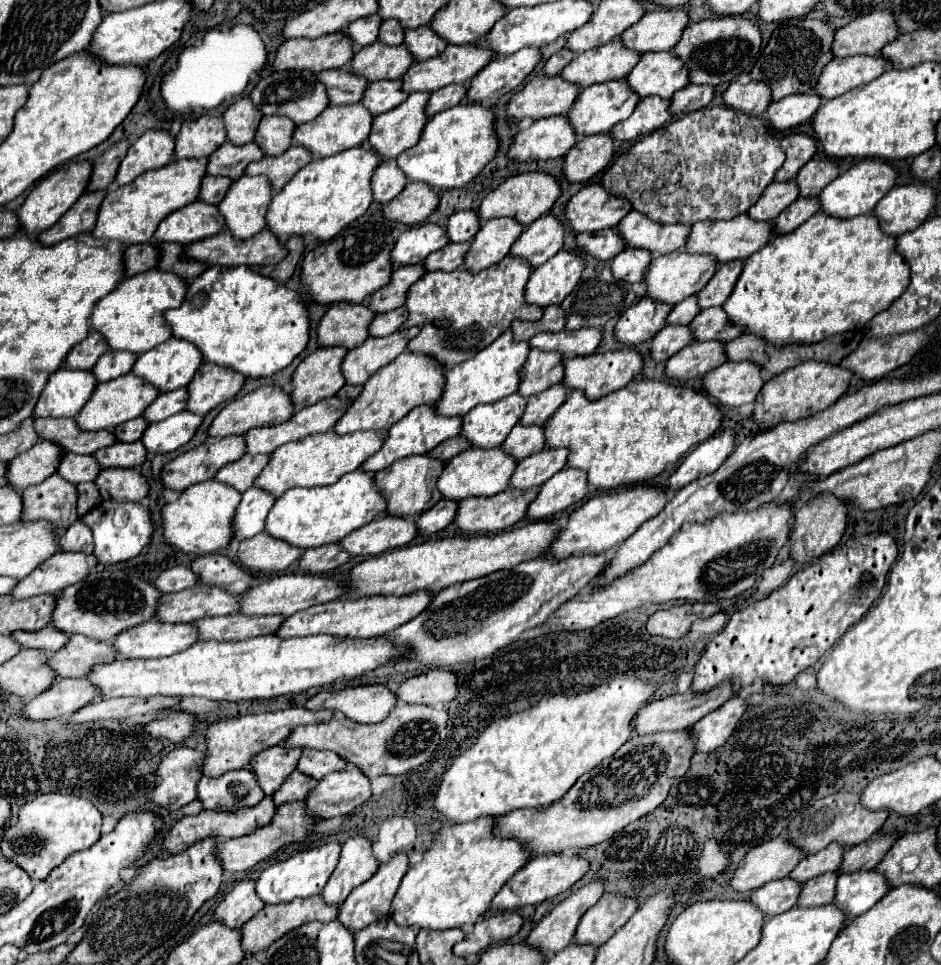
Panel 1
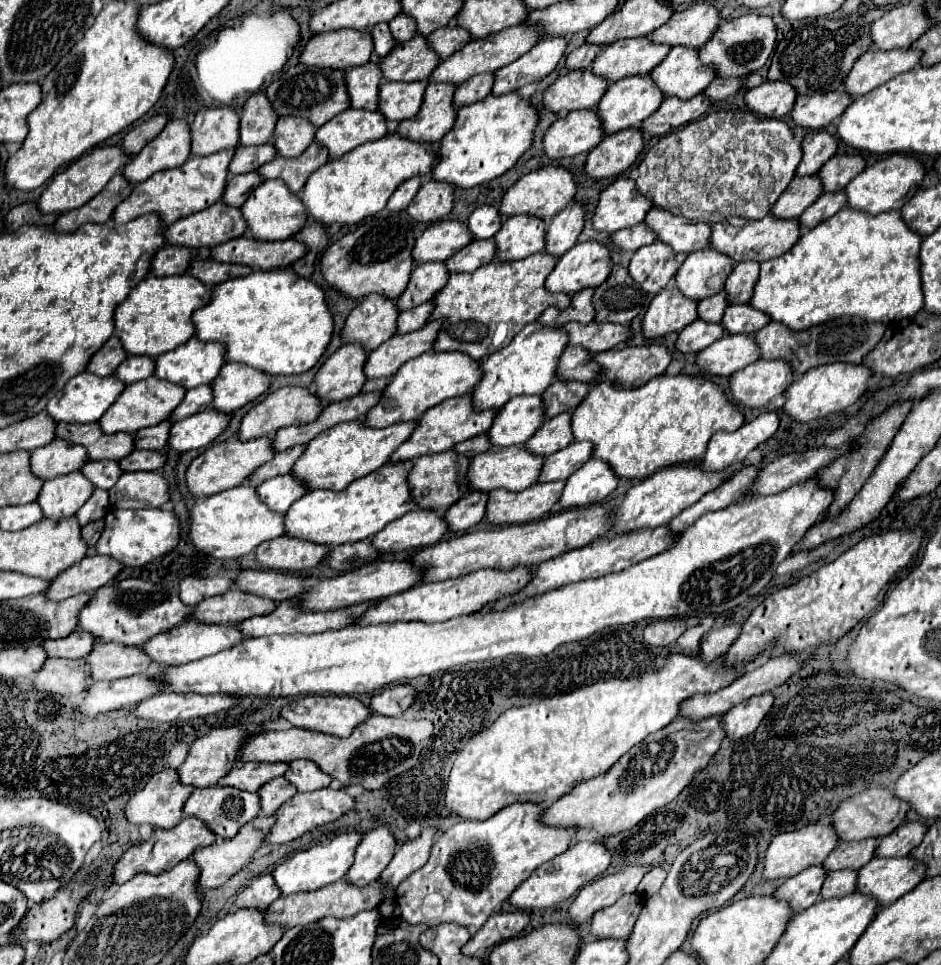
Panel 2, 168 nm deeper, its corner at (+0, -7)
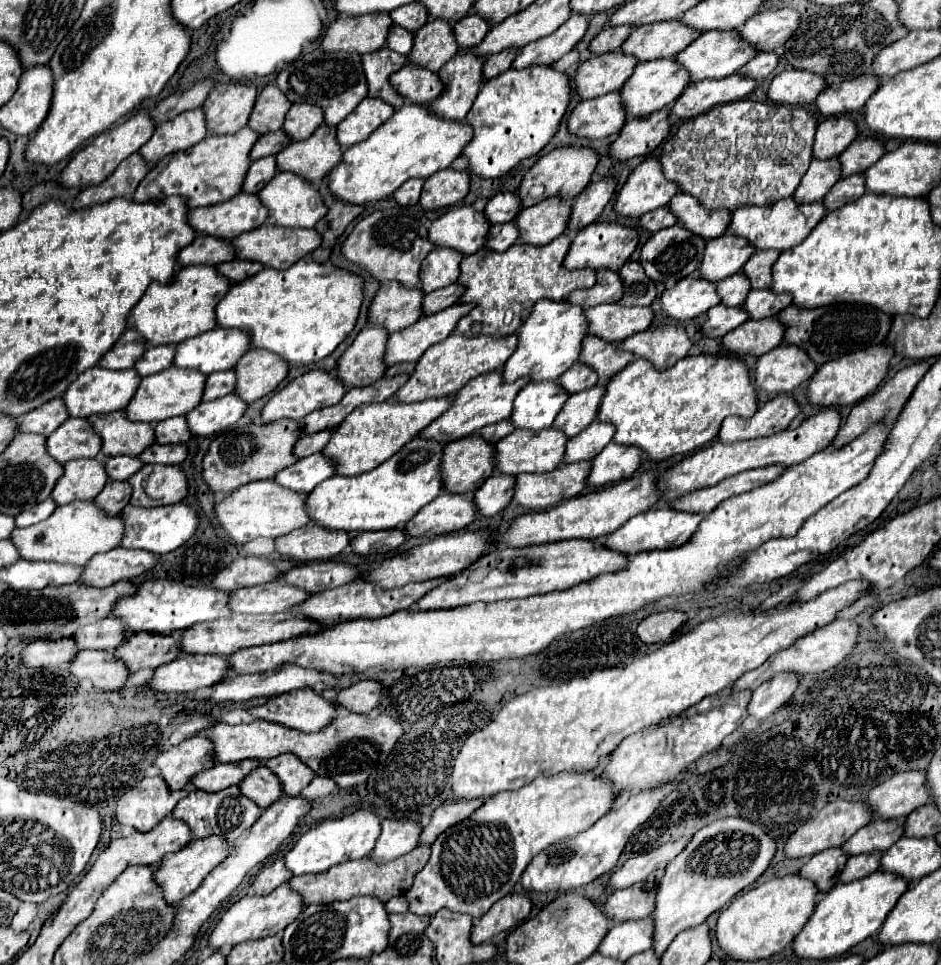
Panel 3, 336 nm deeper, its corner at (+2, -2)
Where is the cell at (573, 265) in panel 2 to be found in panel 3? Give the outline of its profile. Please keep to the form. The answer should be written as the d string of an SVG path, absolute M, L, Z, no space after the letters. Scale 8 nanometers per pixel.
M592 223L582 231L578 231L578 235L574 237L568 255L564 257L564 267L570 271L574 269L592 269L592 271L616 269L618 271L624 265L624 261L632 255L636 245L638 245L638 233L634 229L622 227L618 223Z

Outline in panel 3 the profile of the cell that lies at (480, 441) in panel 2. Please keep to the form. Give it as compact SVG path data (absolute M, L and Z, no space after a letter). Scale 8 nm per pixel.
M500 421L500 423L494 423L494 425L486 425L484 429L478 431L478 435L480 435L484 441L488 441L490 445L494 445L494 443L498 443L502 437L510 435L512 431L514 431L514 429L510 429L510 421Z

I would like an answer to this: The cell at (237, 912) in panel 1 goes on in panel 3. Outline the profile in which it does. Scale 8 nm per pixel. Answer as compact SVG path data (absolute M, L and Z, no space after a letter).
M278 859L258 873L258 877L252 883L252 889L256 895L270 895L276 887L286 883L290 877L292 873L282 865L282 859Z

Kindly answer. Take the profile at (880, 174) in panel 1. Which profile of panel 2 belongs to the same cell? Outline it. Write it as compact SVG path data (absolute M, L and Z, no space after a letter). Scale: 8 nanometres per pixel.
M890 154L888 158L878 160L876 164L868 166L862 174L858 174L854 180L850 180L844 192L848 196L850 208L880 214L888 210L900 210L918 190L918 186L922 186L922 180L924 180L924 164L920 164L910 154Z

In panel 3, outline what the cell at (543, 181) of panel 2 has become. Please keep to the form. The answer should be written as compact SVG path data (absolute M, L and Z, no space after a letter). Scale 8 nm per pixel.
M560 147L560 149L554 149L548 155L540 157L536 161L536 165L524 175L524 179L522 179L516 195L520 197L522 207L530 207L532 205L530 189L534 185L544 185L542 199L548 199L548 197L574 199L590 183L590 177L592 177L592 173L596 169L596 163L598 163L596 153L592 149L586 149L586 147Z

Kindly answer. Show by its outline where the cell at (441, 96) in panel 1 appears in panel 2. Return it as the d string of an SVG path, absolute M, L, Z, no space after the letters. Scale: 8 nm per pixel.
M488 72L488 74L476 74L468 82L462 82L456 90L454 104L462 106L486 98L492 92L492 80L494 80L494 72Z

